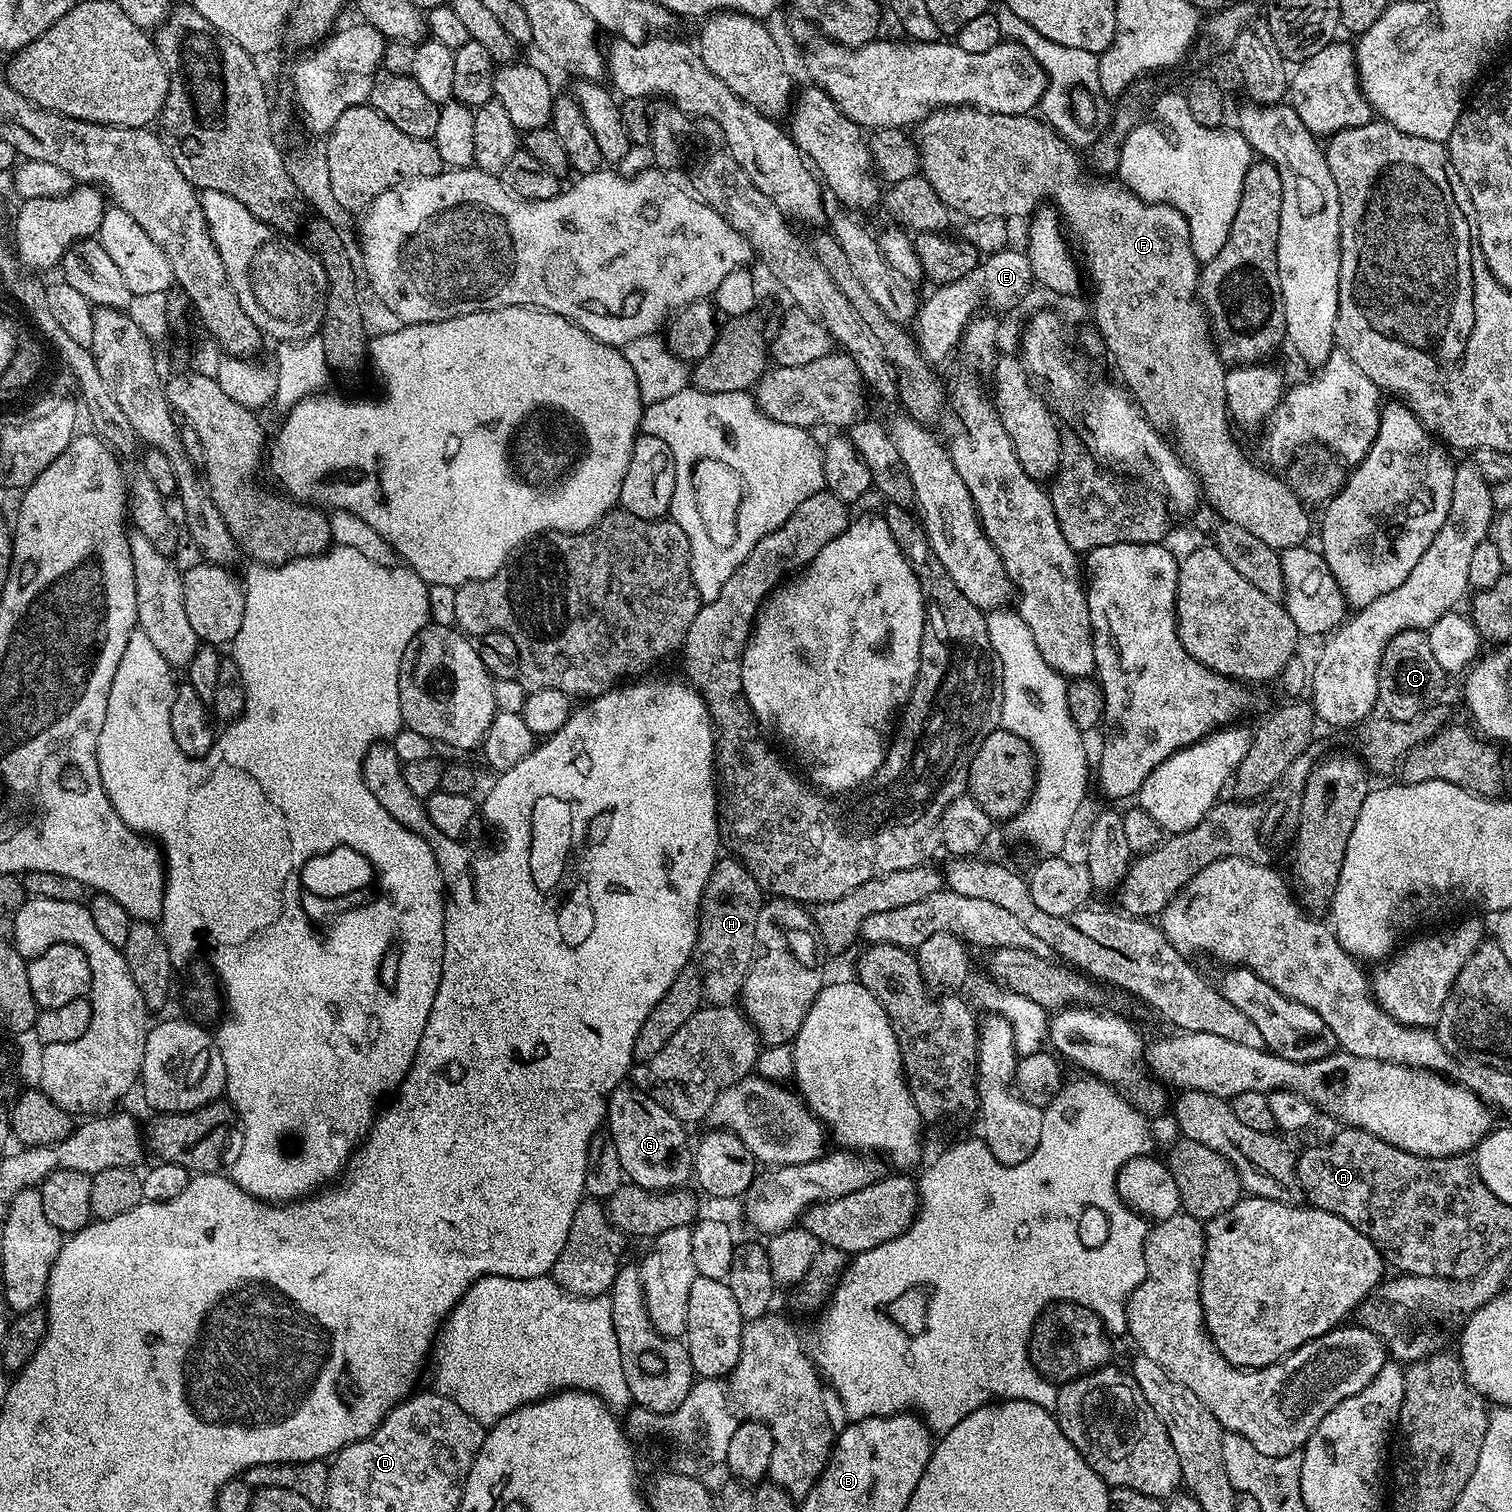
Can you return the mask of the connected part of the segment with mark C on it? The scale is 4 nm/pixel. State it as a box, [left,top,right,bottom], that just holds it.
[1379,630,1446,720]

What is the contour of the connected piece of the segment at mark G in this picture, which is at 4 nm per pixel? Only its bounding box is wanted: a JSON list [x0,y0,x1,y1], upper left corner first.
[606,1082,694,1192]

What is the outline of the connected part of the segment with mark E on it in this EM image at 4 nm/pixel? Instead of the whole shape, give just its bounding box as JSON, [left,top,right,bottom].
[915,248,1035,364]

